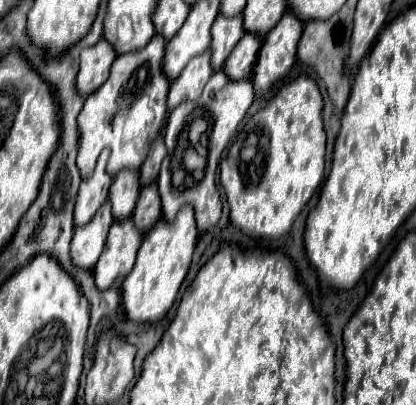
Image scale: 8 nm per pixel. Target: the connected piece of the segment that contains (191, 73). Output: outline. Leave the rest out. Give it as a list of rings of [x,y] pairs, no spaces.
[[[210,49],[198,57],[194,57],[184,71],[180,73],[180,77],[176,81],[172,81],[170,85],[170,93],[168,93],[168,109],[176,109],[176,105],[182,99],[190,99],[196,101],[196,97],[200,97],[200,93],[204,91],[204,85],[208,83],[208,77],[212,75],[212,53]]]

